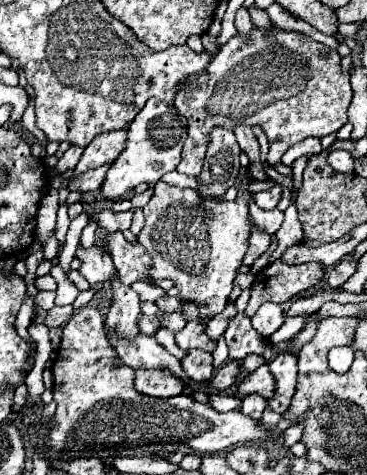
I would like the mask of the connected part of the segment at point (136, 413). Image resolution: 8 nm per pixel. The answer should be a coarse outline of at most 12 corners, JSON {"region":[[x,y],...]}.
{"region":[[97,307],[63,327],[51,455],[219,453],[273,433],[137,393]]}

